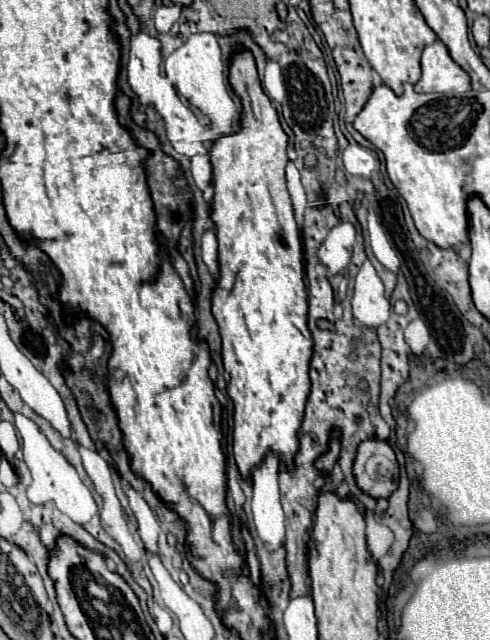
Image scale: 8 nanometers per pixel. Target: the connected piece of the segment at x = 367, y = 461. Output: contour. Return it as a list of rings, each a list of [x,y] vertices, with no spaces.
[[[375,438],[361,442],[353,462],[353,478],[367,496],[389,498],[399,484],[399,466],[391,446]]]

